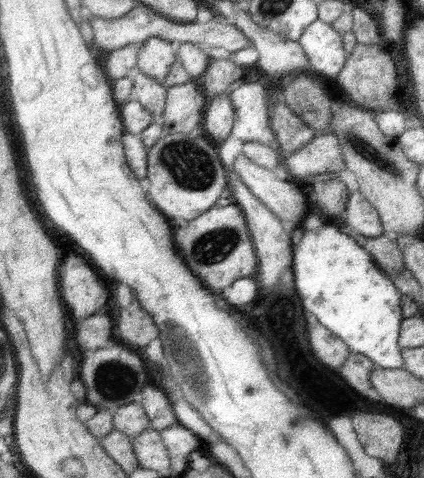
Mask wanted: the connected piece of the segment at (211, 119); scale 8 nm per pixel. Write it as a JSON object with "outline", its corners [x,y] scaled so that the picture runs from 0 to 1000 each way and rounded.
{"outline":[[[540,195],[526,199],[507,199],[488,211],[488,228],[479,228],[479,270],[493,287],[498,299],[521,299],[545,282],[550,270],[550,253],[554,253],[554,236],[550,236],[550,220],[540,207]]]}

